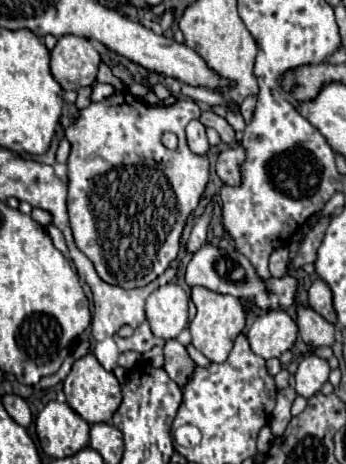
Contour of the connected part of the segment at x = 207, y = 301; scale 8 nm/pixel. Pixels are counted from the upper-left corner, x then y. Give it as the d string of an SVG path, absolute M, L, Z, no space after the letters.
M192 287L190 297L192 297L194 305L196 305L196 317L190 321L192 345L204 357L208 357L212 363L226 361L226 357L228 357L228 353L230 353L232 345L234 345L234 337L238 337L238 333L242 333L244 325L246 325L242 301L238 297L232 297L232 295L214 293L214 291L206 289L206 287Z

